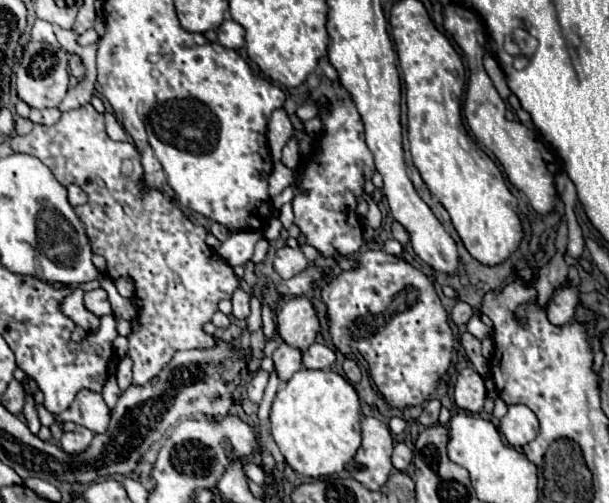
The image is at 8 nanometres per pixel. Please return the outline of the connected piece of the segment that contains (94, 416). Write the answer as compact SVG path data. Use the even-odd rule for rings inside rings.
M79 391L71 407L55 417L55 423L67 423L67 421L83 425L93 433L105 433L111 421L111 411L99 393Z

